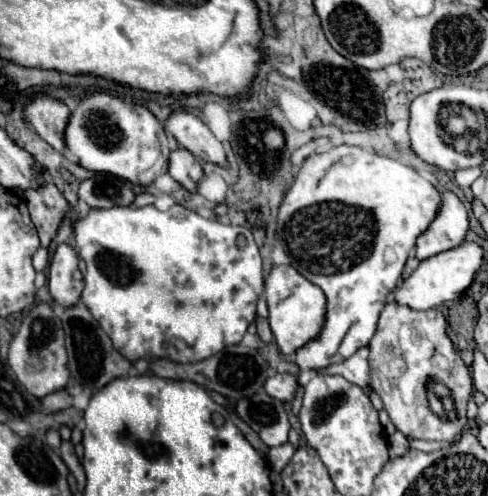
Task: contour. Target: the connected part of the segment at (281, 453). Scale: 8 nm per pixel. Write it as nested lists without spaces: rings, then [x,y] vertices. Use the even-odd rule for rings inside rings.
[[[290,442],[278,446],[278,448],[270,448],[270,454],[268,454],[268,462],[272,466],[272,470],[280,472],[290,460],[292,460],[292,454],[294,454],[294,446]]]

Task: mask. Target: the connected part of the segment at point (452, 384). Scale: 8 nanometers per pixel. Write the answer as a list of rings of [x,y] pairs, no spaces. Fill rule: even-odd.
[[[388,302],[380,312],[376,334],[370,340],[370,386],[382,398],[386,412],[394,426],[412,438],[424,440],[452,440],[464,430],[466,404],[472,394],[472,378],[462,362],[460,354],[454,350],[452,340],[446,334],[446,318],[438,308],[432,310],[412,310],[398,302]],[[434,378],[446,384],[452,392],[456,404],[456,420],[438,418],[426,400],[426,382]]]

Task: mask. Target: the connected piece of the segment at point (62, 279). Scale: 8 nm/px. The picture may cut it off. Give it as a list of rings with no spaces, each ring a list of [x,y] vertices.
[[[58,244],[48,270],[48,286],[54,302],[62,306],[78,304],[84,278],[78,270],[78,254],[70,244]]]

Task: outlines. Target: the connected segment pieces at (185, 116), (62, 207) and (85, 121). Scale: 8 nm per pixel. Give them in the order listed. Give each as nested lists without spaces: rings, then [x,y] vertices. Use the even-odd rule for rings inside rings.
[[[174,110],[166,118],[166,128],[174,134],[180,146],[196,154],[202,162],[214,162],[222,166],[226,164],[222,144],[214,138],[214,134],[198,116],[186,110]]]
[[[52,182],[42,184],[42,188],[30,188],[30,192],[24,192],[24,198],[30,210],[30,218],[38,230],[40,244],[48,248],[64,212],[68,210],[68,204]]]
[[[86,92],[78,100],[64,132],[64,144],[82,168],[114,174],[140,186],[148,186],[168,170],[170,148],[160,120],[148,108],[108,92]]]

